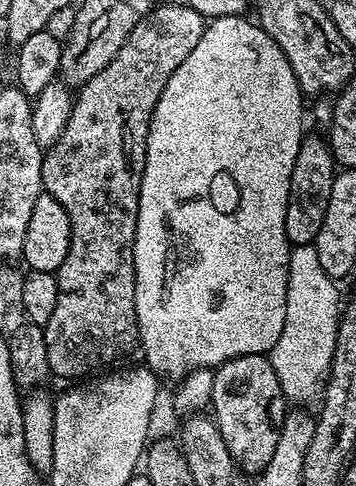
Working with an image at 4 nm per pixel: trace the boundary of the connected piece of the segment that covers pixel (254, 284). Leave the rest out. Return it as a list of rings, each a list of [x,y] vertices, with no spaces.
[[[226,16],[225,18],[211,19],[205,25],[202,32],[202,40],[198,40],[198,45],[194,47],[194,52],[190,52],[190,56],[186,56],[186,60],[182,60],[182,64],[178,64],[174,76],[170,76],[170,80],[154,108],[152,119],[150,120],[150,128],[148,129],[146,160],[144,161],[140,199],[138,200],[138,224],[136,225],[136,239],[134,240],[134,308],[138,316],[138,328],[140,329],[139,345],[142,350],[144,346],[145,359],[143,358],[143,361],[148,369],[156,375],[157,379],[164,380],[164,378],[169,378],[169,383],[172,384],[186,377],[191,370],[215,368],[226,360],[237,358],[238,356],[267,355],[271,351],[272,345],[278,340],[278,336],[282,336],[282,324],[286,320],[286,284],[288,283],[288,255],[290,253],[290,243],[286,236],[286,204],[288,203],[288,193],[290,192],[290,176],[294,172],[294,159],[298,156],[300,141],[306,136],[306,130],[304,130],[304,101],[306,101],[306,98],[300,89],[294,72],[290,68],[290,64],[286,60],[286,56],[282,52],[282,48],[278,48],[278,44],[274,44],[274,40],[270,40],[268,33],[259,24],[252,20],[247,22],[246,19],[247,17],[244,16],[239,18]]]

